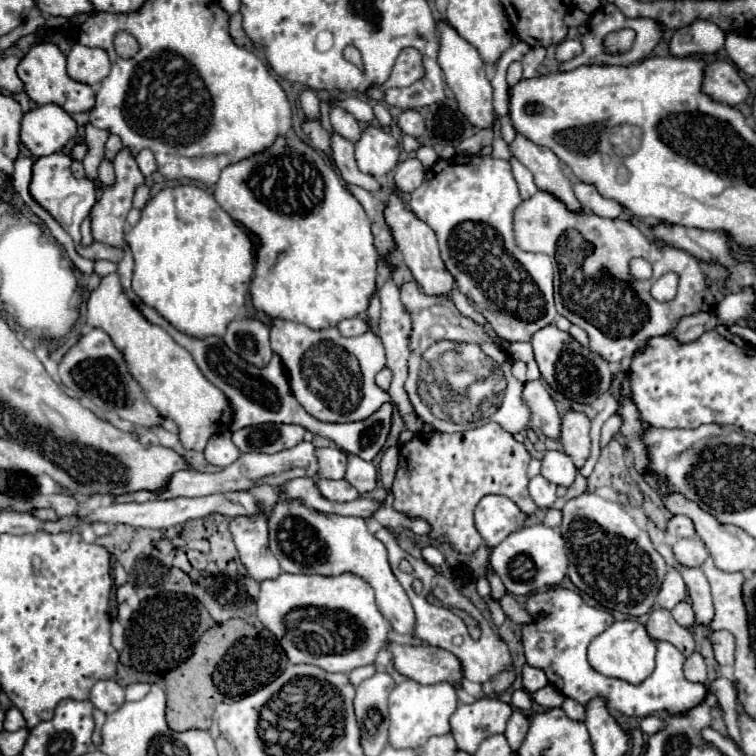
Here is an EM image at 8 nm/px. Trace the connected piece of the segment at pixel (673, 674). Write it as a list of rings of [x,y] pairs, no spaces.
[[[554,586],[546,592],[534,592],[526,600],[526,610],[532,616],[532,622],[522,626],[526,662],[544,670],[548,682],[556,690],[580,702],[582,706],[586,706],[594,698],[602,698],[610,712],[616,710],[626,716],[644,718],[652,712],[662,712],[662,710],[670,714],[682,714],[706,698],[706,690],[702,684],[694,684],[684,678],[682,664],[686,658],[670,642],[658,642],[656,668],[638,686],[596,672],[586,660],[586,648],[592,642],[592,638],[598,636],[598,632],[604,632],[614,622],[614,616],[608,610],[598,610],[594,606],[588,606],[582,600],[582,596],[574,590]]]

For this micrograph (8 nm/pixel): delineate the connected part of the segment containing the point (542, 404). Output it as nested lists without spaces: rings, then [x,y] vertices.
[[[538,380],[526,382],[524,400],[528,402],[528,408],[532,414],[532,420],[530,420],[532,426],[540,430],[540,434],[544,434],[546,438],[560,440],[560,414],[556,410],[552,396]]]

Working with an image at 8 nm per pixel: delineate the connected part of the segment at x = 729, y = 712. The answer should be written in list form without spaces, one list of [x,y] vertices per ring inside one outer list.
[[[718,678],[718,680],[712,682],[712,688],[714,688],[714,694],[716,694],[718,704],[720,704],[720,708],[722,708],[722,714],[724,714],[724,722],[726,722],[726,728],[728,728],[728,738],[730,738],[738,748],[742,748],[734,686],[732,686],[732,682],[726,680],[726,678]]]

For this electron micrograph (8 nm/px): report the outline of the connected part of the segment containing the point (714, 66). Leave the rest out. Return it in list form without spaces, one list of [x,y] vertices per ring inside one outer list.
[[[710,62],[704,68],[702,92],[716,102],[736,106],[748,98],[748,86],[738,76],[738,70],[728,62]]]

